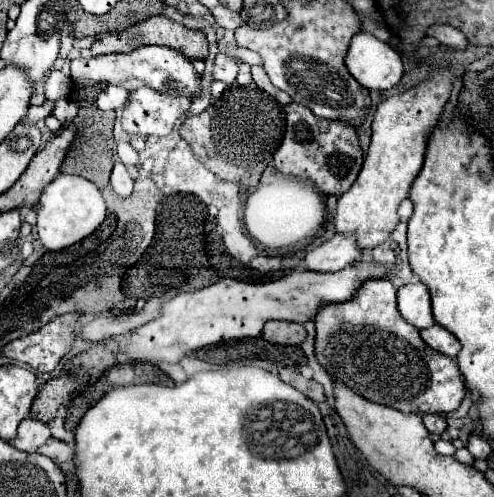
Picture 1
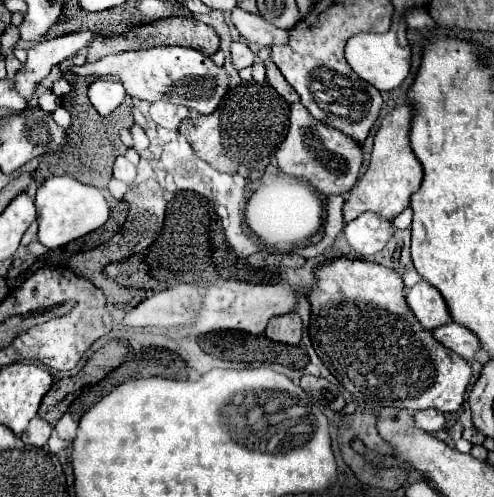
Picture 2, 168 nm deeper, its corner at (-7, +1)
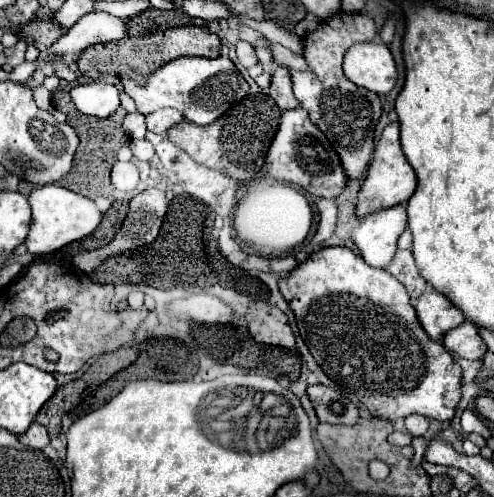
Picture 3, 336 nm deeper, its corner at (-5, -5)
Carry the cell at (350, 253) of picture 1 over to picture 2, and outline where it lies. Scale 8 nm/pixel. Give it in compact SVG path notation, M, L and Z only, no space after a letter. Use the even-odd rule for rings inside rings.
M362 213L356 221L346 223L344 227L346 241L358 257L370 257L384 249L392 237L392 223L384 221L376 213Z

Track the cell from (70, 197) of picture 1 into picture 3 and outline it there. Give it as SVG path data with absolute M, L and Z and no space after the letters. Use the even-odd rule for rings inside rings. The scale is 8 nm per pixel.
M58 183L34 189L30 193L30 207L32 207L32 223L24 245L32 255L46 255L72 241L78 241L90 235L102 221L102 213L96 209L92 199L68 191Z

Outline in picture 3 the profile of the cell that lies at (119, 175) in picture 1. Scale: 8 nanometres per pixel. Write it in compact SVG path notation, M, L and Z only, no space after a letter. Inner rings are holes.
M116 161L116 165L112 167L112 185L116 191L134 191L138 181L140 181L140 173L134 167L134 163Z

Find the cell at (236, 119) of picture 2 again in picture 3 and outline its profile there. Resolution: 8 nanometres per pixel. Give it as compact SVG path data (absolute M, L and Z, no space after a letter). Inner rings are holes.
M260 93L246 97L236 107L232 107L228 113L224 113L220 119L206 127L198 127L188 121L178 123L168 129L168 139L180 149L184 149L198 163L222 171L224 175L236 181L248 181L252 179L256 169L264 165L266 149L276 133L278 121L280 121L278 105L270 97Z

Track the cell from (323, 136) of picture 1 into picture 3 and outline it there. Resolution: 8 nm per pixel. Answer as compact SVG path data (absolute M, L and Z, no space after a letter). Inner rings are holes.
M302 107L280 113L280 123L266 153L264 167L272 179L294 183L314 197L334 199L346 187L346 175L336 151L328 143L326 135L310 121L308 113Z

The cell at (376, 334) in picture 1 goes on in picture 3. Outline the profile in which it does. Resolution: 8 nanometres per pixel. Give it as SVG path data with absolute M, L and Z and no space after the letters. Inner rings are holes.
M322 247L308 255L296 269L278 281L280 293L296 315L300 337L310 349L322 371L342 389L352 395L380 419L400 419L412 413L452 421L460 401L462 369L454 357L438 341L430 339L422 329L416 309L410 305L406 287L384 269L370 267L360 255L348 247Z

